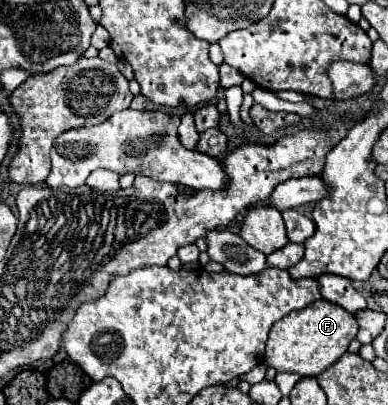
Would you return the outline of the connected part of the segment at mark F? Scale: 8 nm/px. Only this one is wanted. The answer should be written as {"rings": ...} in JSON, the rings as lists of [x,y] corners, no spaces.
{"rings":[[[318,299],[316,303],[310,303],[302,311],[292,311],[290,315],[276,321],[270,329],[270,337],[266,341],[266,355],[264,363],[272,369],[286,371],[286,373],[298,373],[302,377],[316,377],[324,369],[332,367],[346,351],[350,341],[358,333],[358,323],[354,315],[350,315],[340,305],[334,305],[330,301]]]}

